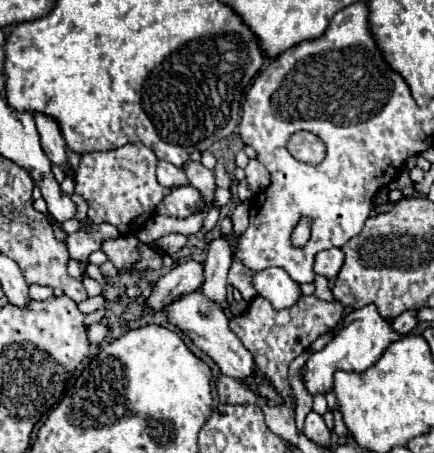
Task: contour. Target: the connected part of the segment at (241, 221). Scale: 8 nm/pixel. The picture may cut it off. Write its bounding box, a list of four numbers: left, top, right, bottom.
[230,204,248,244]

